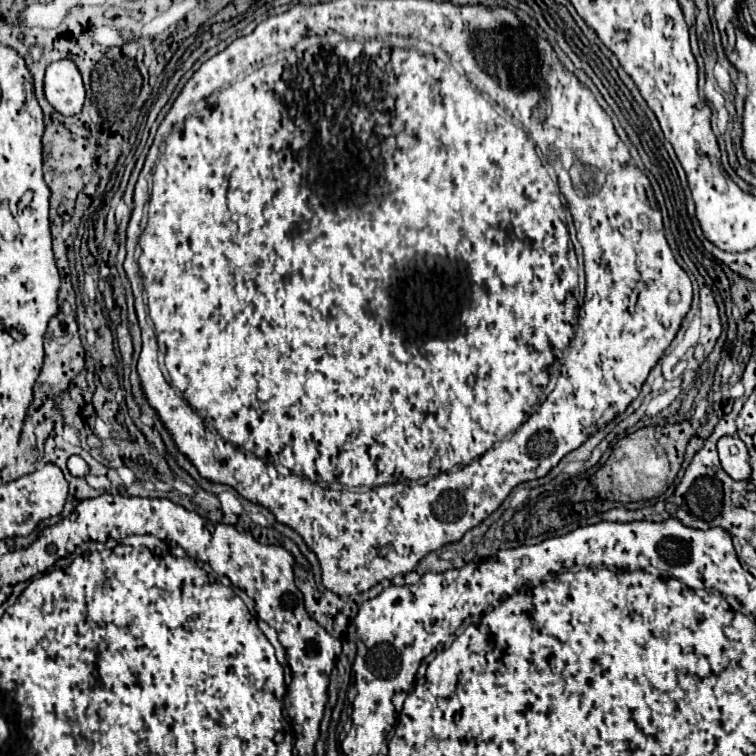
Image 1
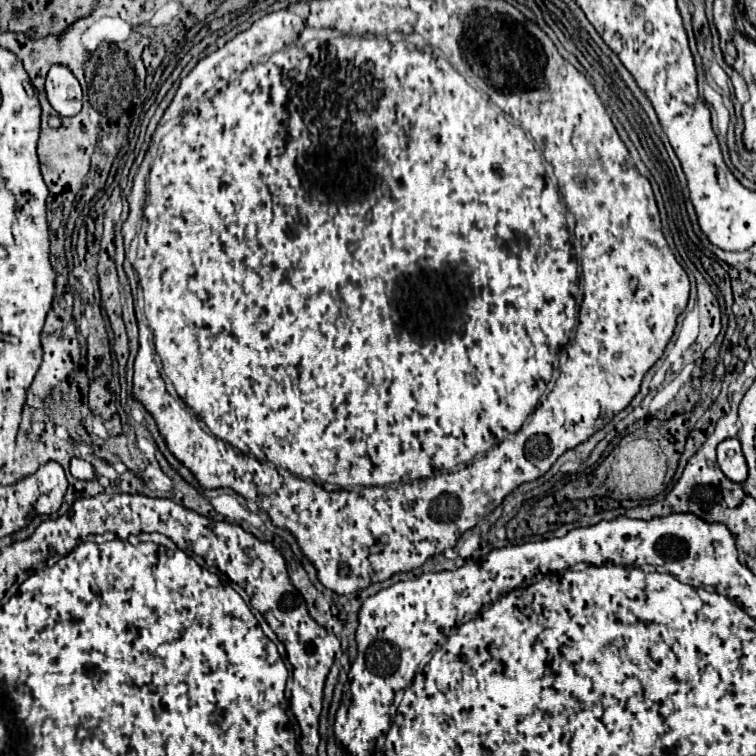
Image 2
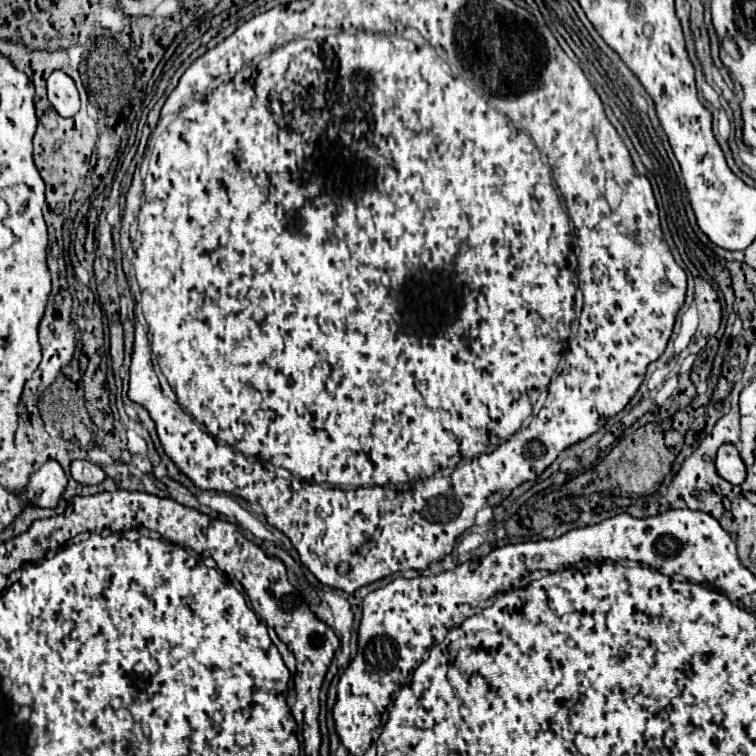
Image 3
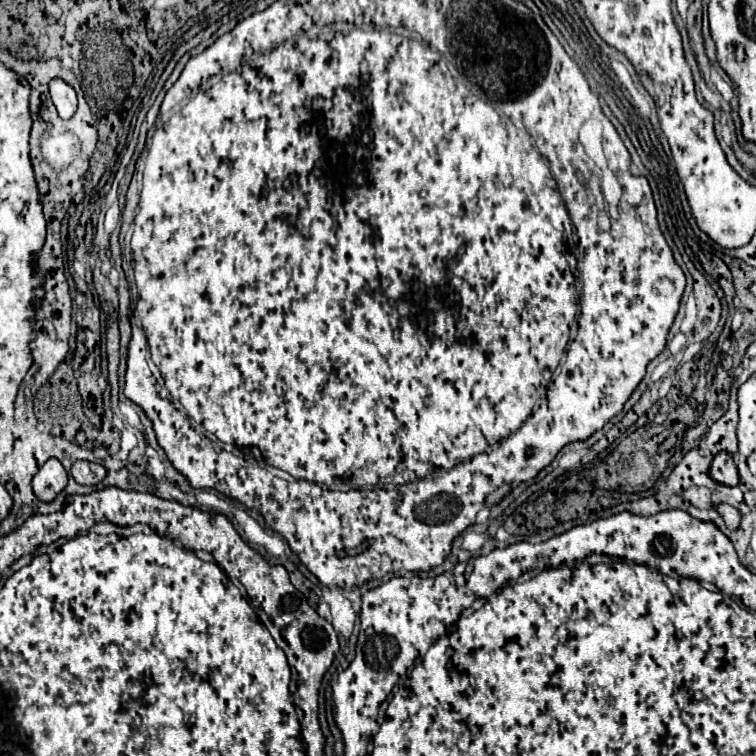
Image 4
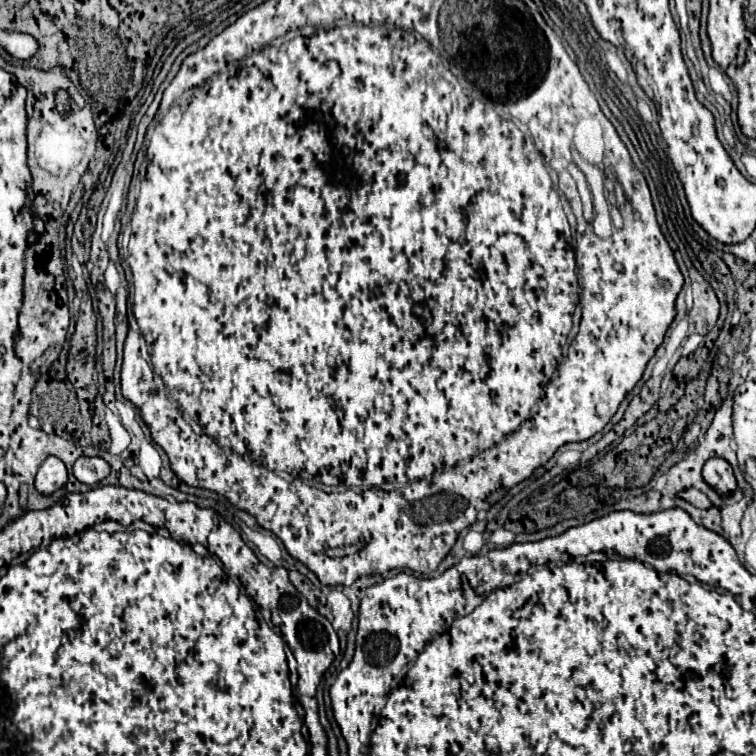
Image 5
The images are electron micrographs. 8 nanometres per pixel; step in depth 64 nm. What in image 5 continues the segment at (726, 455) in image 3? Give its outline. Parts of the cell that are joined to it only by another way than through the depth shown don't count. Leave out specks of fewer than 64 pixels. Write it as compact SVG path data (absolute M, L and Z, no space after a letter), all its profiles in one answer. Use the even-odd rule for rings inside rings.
M710 458L702 470L702 476L718 494L730 494L736 490L734 470L724 458Z

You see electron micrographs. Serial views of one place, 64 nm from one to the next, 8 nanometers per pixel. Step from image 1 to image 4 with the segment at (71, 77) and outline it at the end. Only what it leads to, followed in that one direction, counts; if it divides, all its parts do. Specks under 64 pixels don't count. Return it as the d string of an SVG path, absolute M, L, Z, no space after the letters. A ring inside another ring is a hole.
M52 78L52 82L48 86L50 86L52 102L54 102L60 118L64 118L64 120L72 118L76 108L78 108L78 100L76 100L74 88L68 82L64 82L62 78Z

